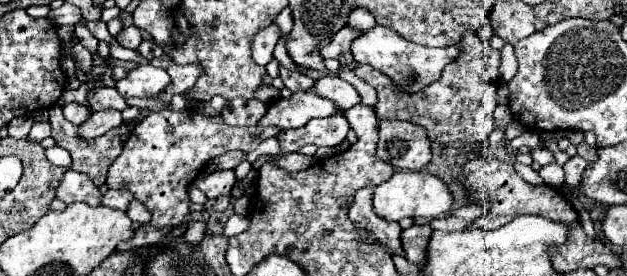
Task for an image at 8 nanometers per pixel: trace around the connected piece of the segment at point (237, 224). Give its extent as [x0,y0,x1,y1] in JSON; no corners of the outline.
[225,214,249,236]

